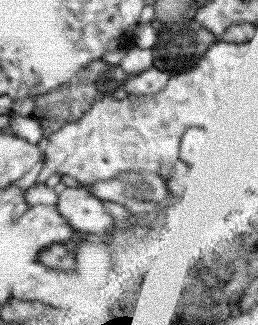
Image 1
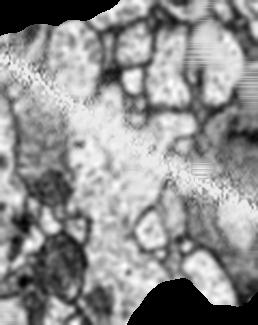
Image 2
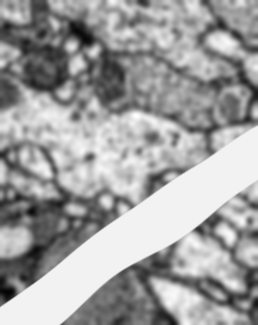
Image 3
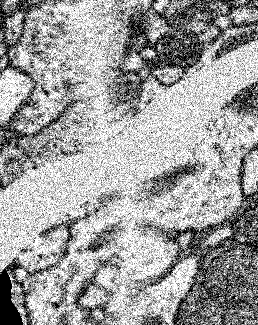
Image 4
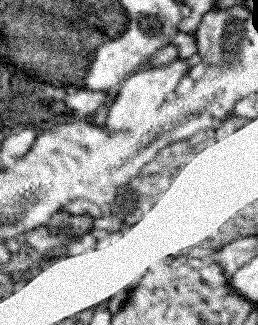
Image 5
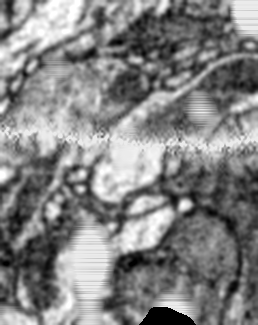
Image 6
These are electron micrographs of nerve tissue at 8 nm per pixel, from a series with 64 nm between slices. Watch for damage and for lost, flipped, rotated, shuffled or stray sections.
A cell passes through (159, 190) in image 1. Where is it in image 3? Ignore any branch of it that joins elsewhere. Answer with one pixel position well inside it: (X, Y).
(105, 201)

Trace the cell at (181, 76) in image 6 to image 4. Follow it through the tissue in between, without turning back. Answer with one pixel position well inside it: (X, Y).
(169, 76)

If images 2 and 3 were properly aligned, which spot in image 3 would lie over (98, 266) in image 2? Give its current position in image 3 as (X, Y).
(23, 100)

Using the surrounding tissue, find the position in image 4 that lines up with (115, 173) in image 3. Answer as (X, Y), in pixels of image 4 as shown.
(183, 215)

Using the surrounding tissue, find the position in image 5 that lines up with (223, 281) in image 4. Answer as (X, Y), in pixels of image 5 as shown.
(68, 40)

